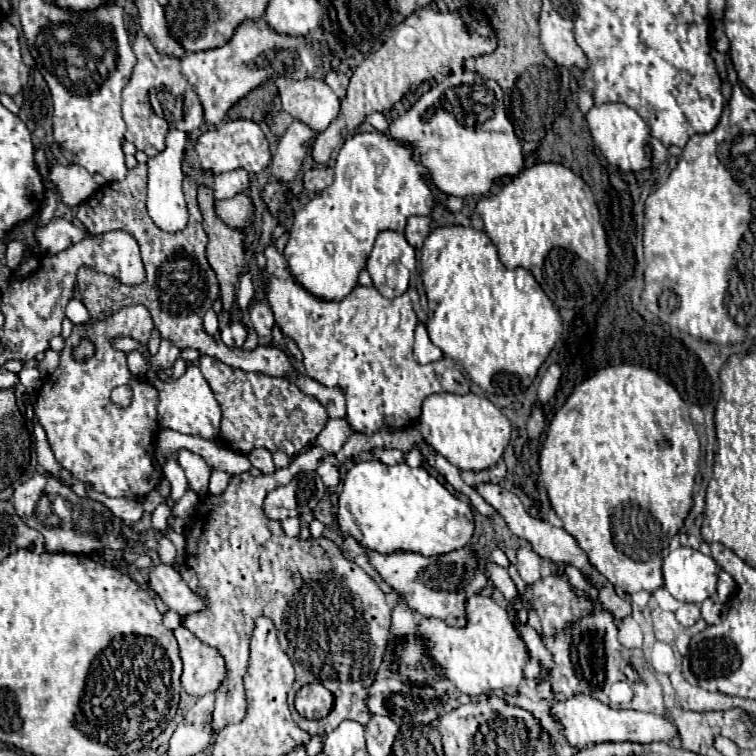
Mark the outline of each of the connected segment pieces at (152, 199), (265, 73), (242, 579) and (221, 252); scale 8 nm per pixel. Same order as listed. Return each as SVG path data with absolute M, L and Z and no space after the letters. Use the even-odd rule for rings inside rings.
M171 130L167 134L167 146L161 154L157 154L155 158L149 158L147 166L149 166L149 184L147 184L147 212L151 216L151 220L165 232L179 232L187 226L187 204L183 198L183 190L181 190L181 182L185 178L183 174L183 150L187 146L189 138L185 132L179 130Z
M243 20L235 28L233 38L221 48L187 54L181 60L181 72L201 98L205 122L209 126L217 126L237 100L267 80L277 76L285 76L289 80L305 80L313 76L323 64L321 56L323 54L315 42L307 40L305 36L281 36L279 32L273 32L265 20Z
M329 420L311 444L313 448L297 454L287 468L257 478L249 472L231 476L231 482L221 496L201 498L197 514L191 520L189 530L185 530L185 564L197 572L197 594L207 600L207 608L199 614L185 616L183 626L201 642L217 648L227 666L225 682L221 682L215 692L217 700L211 720L215 732L245 718L247 700L243 674L249 658L249 634L257 616L269 616L281 634L281 648L295 666L293 696L301 686L319 682L331 690L335 698L333 710L321 722L301 718L293 704L289 704L291 716L301 730L309 732L309 736L325 736L343 720L355 720L363 726L369 722L369 710L365 706L367 684L373 684L389 640L391 606L387 604L387 596L381 592L377 582L355 562L347 560L331 540L289 538L279 522L267 520L263 514L263 498L271 490L289 484L299 472L317 470L317 464L325 456L341 450L349 434L351 428L347 420ZM311 544L319 544L325 554L321 558L313 556Z
M199 186L197 190L197 202L199 202L199 208L201 208L201 214L203 214L203 228L207 232L207 238L209 238L209 244L207 244L207 260L213 268L213 272L217 274L217 280L219 280L219 292L221 292L221 300L223 300L223 312L229 312L233 302L235 302L235 288L239 284L239 276L243 272L243 266L245 266L245 260L243 260L243 234L241 230L235 230L235 228L229 228L225 222L221 222L217 216L215 216L215 208L213 208L213 190L207 188L207 186Z

